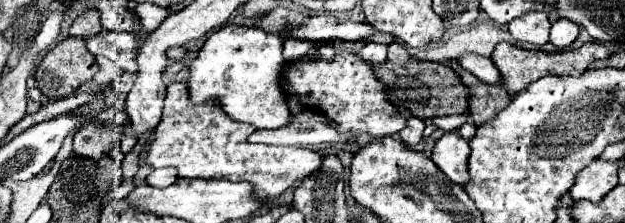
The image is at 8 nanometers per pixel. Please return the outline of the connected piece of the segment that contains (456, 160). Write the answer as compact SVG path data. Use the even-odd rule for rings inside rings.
M445 133L433 147L433 163L457 185L467 185L469 177L469 143L463 141L457 133Z

